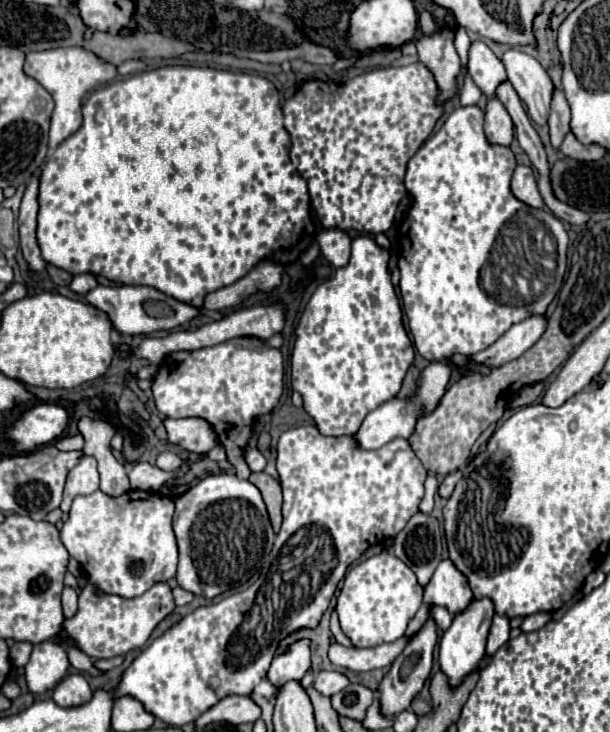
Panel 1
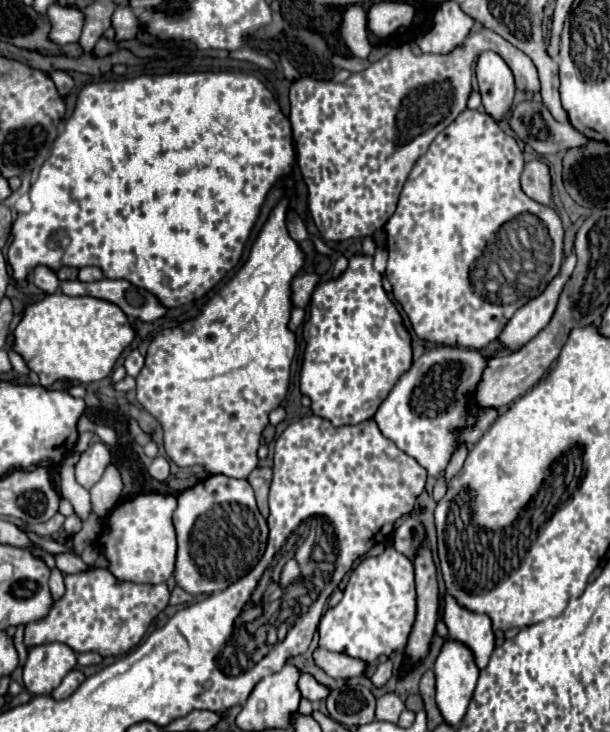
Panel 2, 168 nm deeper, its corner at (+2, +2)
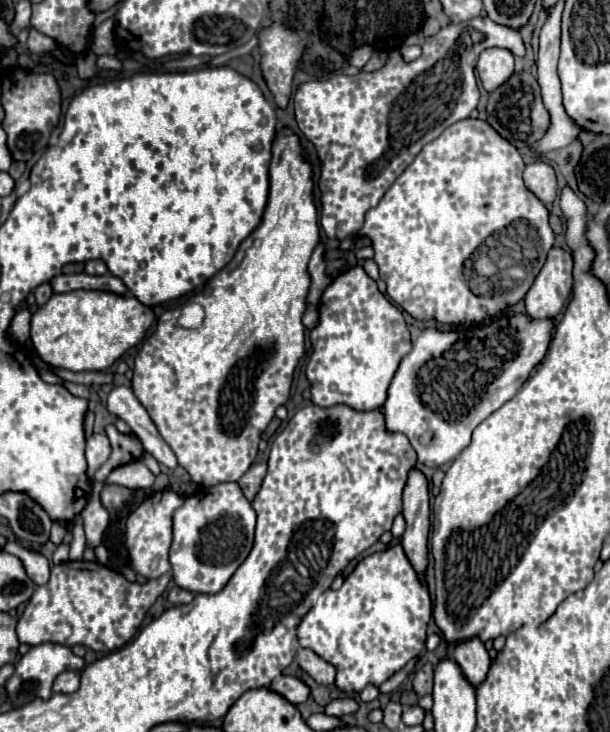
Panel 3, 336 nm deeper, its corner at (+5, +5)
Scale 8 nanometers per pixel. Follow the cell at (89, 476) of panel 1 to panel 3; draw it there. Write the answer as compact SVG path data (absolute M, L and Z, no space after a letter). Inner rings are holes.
M93 433L89 439L87 439L87 449L85 449L85 457L87 457L87 463L89 463L89 477L93 477L93 473L109 459L109 453L111 453L111 445L109 445L109 439L105 433Z

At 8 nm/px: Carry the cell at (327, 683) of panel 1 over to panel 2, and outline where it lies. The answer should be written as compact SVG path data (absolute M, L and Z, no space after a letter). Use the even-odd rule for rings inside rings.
M302 674L300 682L298 682L298 688L300 688L302 696L308 698L310 702L324 700L330 694L330 688L324 686L324 684L320 684L312 674Z

